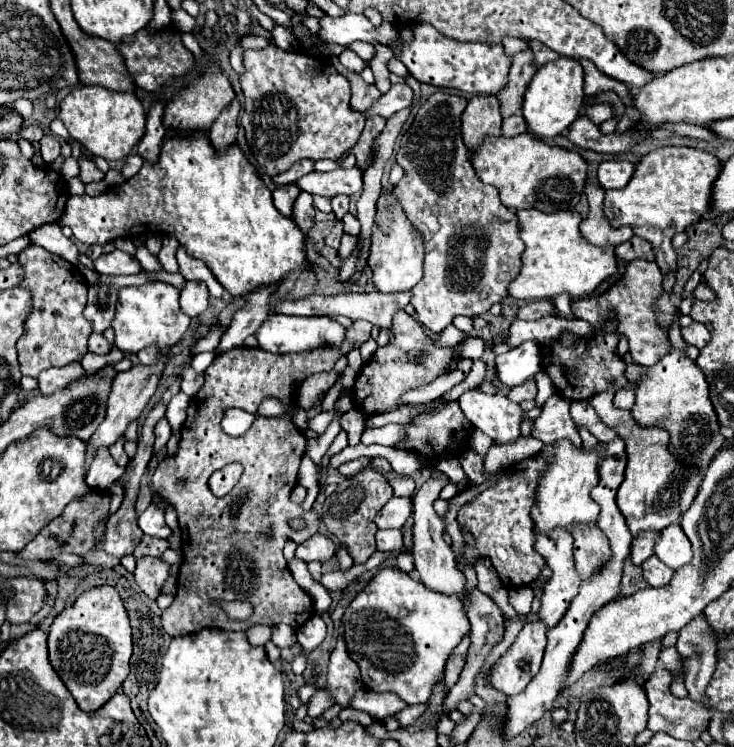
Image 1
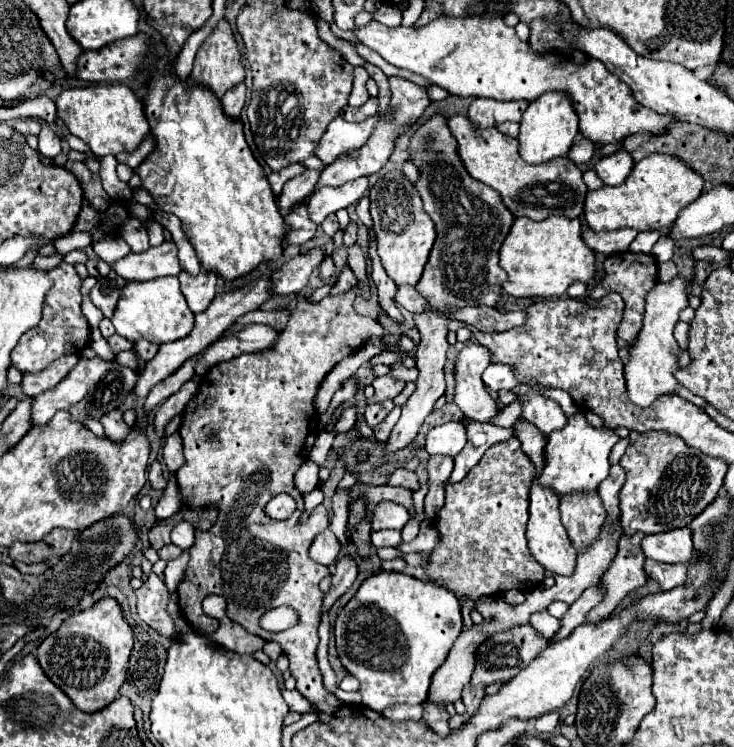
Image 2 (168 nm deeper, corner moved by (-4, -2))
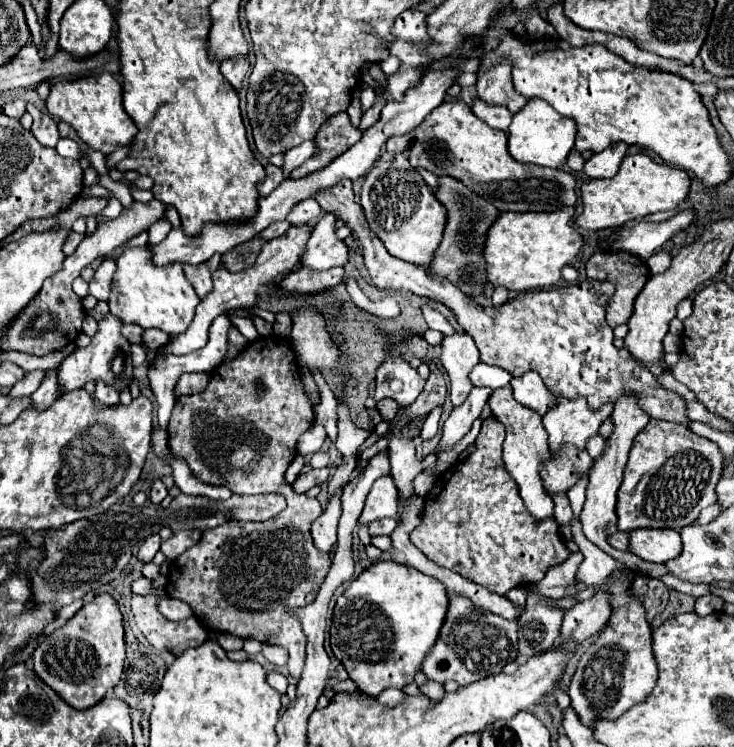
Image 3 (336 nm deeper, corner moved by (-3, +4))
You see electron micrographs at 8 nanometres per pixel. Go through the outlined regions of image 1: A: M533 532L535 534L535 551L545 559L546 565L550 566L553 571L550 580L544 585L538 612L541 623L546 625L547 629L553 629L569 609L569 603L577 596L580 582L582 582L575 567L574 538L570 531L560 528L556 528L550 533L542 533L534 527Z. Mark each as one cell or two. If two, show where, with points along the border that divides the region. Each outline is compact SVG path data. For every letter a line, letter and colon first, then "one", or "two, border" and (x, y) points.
A: one

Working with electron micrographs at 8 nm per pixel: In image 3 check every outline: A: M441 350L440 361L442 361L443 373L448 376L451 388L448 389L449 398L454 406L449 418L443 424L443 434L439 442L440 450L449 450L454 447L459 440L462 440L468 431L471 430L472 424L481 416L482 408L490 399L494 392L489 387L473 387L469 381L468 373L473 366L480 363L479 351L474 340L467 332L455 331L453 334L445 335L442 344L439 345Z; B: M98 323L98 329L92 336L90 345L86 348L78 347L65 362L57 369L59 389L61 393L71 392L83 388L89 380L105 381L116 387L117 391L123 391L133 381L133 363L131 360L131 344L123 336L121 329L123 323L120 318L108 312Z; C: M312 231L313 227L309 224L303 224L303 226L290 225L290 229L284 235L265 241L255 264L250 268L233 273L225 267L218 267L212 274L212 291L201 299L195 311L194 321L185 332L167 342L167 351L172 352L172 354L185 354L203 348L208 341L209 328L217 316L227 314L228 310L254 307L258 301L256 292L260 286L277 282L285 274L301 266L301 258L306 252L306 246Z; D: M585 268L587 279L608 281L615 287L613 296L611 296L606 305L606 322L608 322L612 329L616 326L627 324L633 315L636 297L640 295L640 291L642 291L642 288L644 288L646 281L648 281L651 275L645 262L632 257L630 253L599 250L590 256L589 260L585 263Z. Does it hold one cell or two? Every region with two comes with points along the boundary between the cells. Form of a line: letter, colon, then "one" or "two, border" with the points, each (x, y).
A: two, border (473, 387), (465, 399), (454, 407)
B: one
C: one
D: one

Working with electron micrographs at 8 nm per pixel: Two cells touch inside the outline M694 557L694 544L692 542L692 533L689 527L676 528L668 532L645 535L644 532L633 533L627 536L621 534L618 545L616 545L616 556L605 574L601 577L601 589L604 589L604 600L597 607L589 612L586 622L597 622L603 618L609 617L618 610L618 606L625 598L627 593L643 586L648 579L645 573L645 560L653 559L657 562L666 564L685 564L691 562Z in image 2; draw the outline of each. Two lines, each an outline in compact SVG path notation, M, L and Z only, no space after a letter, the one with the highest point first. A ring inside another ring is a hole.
M689 527L645 535L641 547L646 559L666 564L685 564L694 557L694 544Z
M644 532L629 536L621 534L616 545L616 556L601 577L600 585L601 589L604 589L604 600L589 612L586 622L597 622L614 614L627 593L646 583L646 556L641 547L643 537Z

